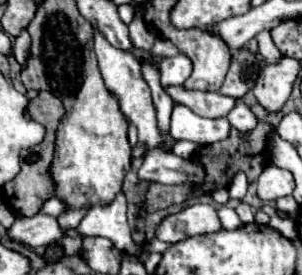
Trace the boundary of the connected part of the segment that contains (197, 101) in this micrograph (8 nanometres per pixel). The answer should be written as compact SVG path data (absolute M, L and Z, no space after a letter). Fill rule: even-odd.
M171 87L167 89L167 95L173 101L189 107L193 113L211 119L225 117L237 103L233 97L223 97L221 93L187 93L183 87Z

